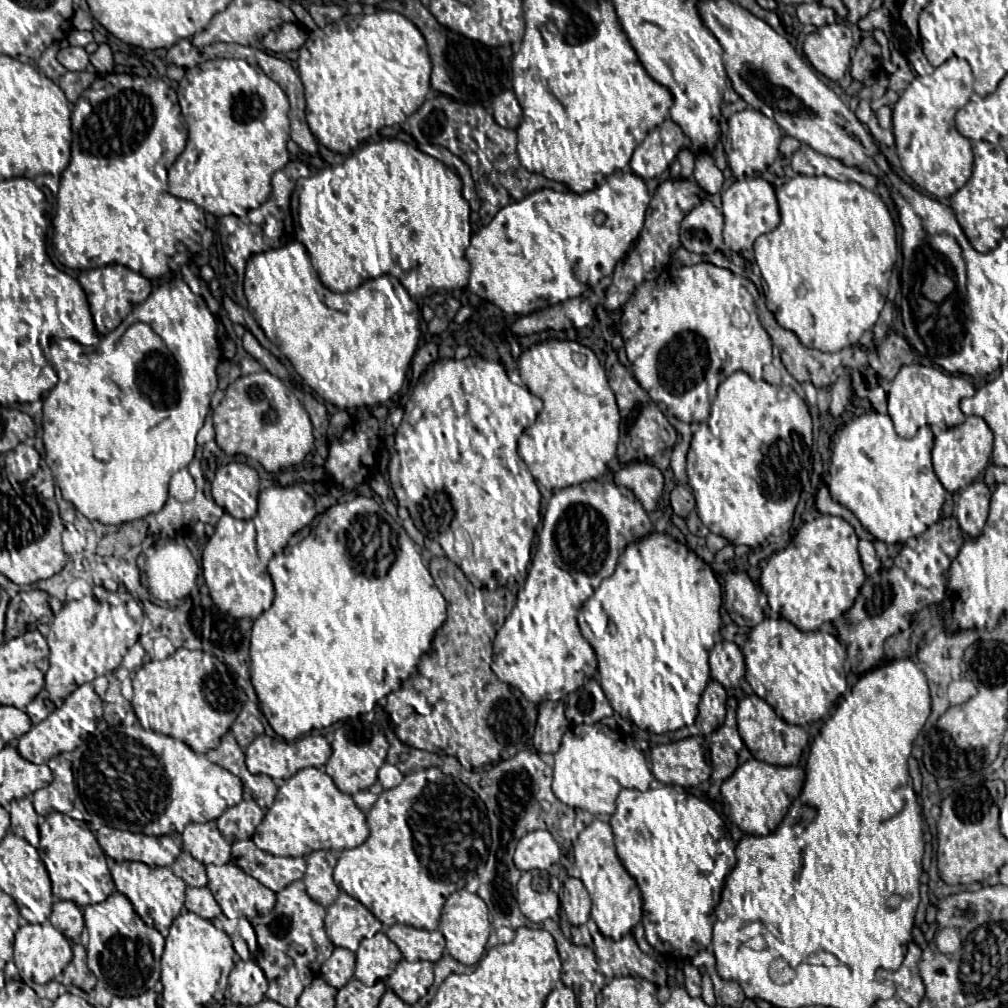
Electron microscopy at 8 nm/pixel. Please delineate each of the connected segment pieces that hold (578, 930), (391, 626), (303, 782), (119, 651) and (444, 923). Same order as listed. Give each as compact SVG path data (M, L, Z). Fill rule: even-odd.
M575 926L571 928L571 934L573 934L573 944L577 946L585 946L585 944L591 944L591 936L589 936L589 930L587 926Z
M357 496L351 502L339 502L331 506L322 516L319 526L303 538L299 544L285 550L285 556L279 556L275 560L277 564L269 572L273 576L275 586L275 600L273 606L263 612L255 624L253 624L250 637L250 675L253 688L257 692L258 705L265 714L267 722L287 742L293 742L299 736L307 735L311 730L327 728L339 720L357 718L361 714L367 714L375 708L375 704L385 698L387 694L399 690L399 686L417 670L417 664L421 656L431 648L435 632L445 622L445 608L447 602L439 588L435 586L427 566L421 560L421 554L415 548L415 542L407 536L401 524L395 524L395 520L369 496Z
M303 768L283 782L273 806L253 834L253 842L273 856L307 856L313 850L347 850L369 836L365 814L319 768Z
M87 594L81 600L67 602L51 622L47 642L50 656L49 670L45 674L45 690L53 698L65 698L79 684L113 672L127 652L125 636L113 624L109 604L105 600L97 600L95 594Z
M467 890L453 892L443 906L439 930L447 940L447 952L455 960L459 960L461 964L467 964L467 966L477 964L481 960L483 952L485 952L485 944L487 944L487 938L489 938L489 932L491 932L485 902L477 894L471 894Z

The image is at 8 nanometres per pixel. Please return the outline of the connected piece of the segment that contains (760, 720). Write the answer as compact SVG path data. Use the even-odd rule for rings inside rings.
M751 694L739 702L737 726L739 726L739 734L745 742L745 746L753 754L753 758L763 760L767 764L775 764L775 766L797 764L803 754L803 748L809 742L809 736L801 726L793 726L793 724L787 724L785 720L781 720L773 712L773 708L763 698L759 698L755 694Z

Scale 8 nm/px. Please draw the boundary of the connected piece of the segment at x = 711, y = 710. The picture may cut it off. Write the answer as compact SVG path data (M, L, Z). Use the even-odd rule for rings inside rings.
M711 680L701 696L699 702L699 714L695 718L695 723L690 726L689 732L693 736L707 736L715 730L719 730L725 722L727 693L725 688Z

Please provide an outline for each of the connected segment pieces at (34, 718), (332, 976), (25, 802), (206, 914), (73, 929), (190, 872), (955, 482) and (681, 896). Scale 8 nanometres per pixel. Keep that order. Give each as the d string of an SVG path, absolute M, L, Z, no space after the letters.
M45 690L27 706L27 714L29 714L29 718L31 718L31 722L33 724L39 724L49 712L47 712L47 708L45 708L45 698L47 698L47 694L45 694Z
M335 948L331 958L321 966L321 978L333 988L343 988L355 972L355 952L347 948Z
M29 798L13 800L11 802L11 832L25 838L31 846L39 846L39 816Z
M187 888L187 898L185 898L185 908L201 918L213 920L221 914L219 904L211 896L209 888Z
M57 900L53 904L53 914L49 918L51 924L63 932L69 940L79 940L79 934L83 930L83 910L75 902Z
M181 852L179 858L175 860L175 864L171 866L171 870L175 876L185 880L187 886L205 886L207 884L205 866L199 860L195 860L189 852Z
M969 416L963 424L959 424L955 428L947 428L935 438L933 468L935 468L935 474L941 480L943 488L949 492L957 492L957 490L967 488L975 478L979 478L981 472L985 472L991 452L993 452L991 428L987 428L983 418Z
M655 781L651 786L651 790L647 792L639 792L639 790L627 790L623 788L619 792L619 798L617 798L617 812L611 816L611 828L613 828L613 834L615 834L615 846L617 846L617 856L619 860L623 862L625 870L637 880L637 886L641 890L641 898L643 898L643 926L645 926L645 938L647 942L665 958L679 958L679 960L685 960L685 958L693 958L697 952L705 950L709 944L711 944L711 928L713 928L713 922L715 922L715 916L713 916L713 908L715 904L719 902L719 896L721 896L721 888L723 888L723 882L727 878L727 874L731 872L731 868L735 867L735 844L725 828L725 822L721 820L721 816L709 806L705 804L703 800L699 800L697 796L685 792L685 789L681 786L671 786Z

